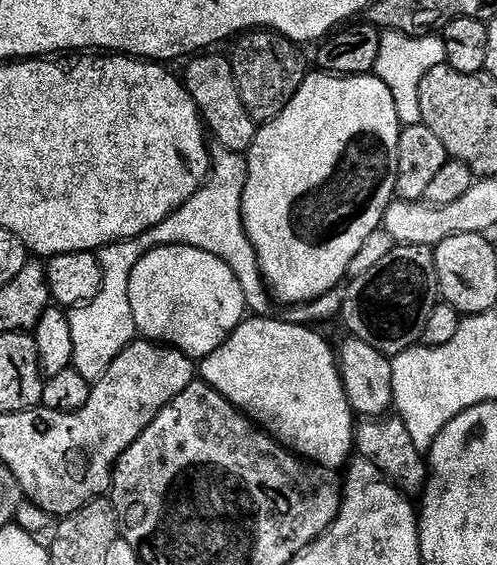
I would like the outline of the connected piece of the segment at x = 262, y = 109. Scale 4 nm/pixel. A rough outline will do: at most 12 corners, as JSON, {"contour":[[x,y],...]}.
{"contour":[[247,32],[229,59],[255,124],[288,108],[308,67],[277,32]]}

